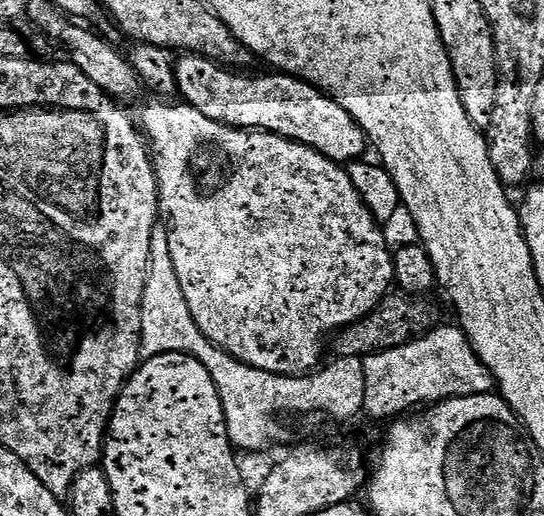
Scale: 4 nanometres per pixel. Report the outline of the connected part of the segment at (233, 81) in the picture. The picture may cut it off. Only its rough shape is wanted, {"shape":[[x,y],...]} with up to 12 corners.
{"shape":[[197,55],[177,66],[189,105],[353,162],[368,133],[341,101],[269,71]]}

